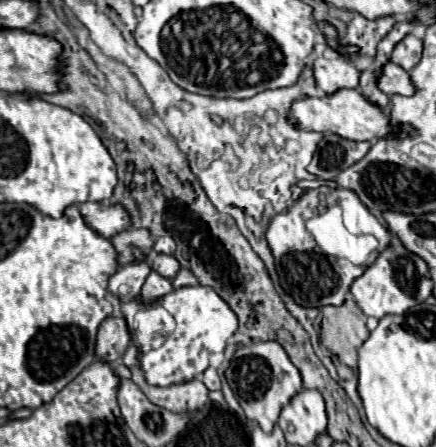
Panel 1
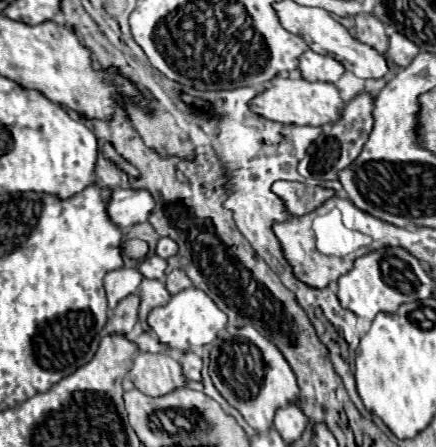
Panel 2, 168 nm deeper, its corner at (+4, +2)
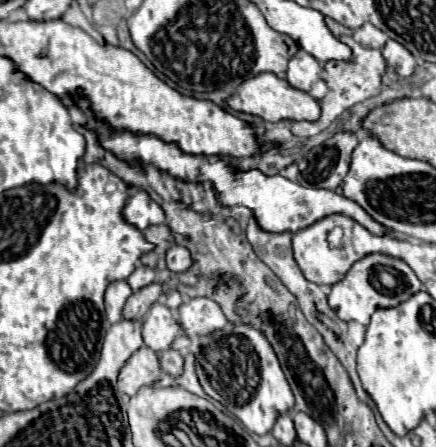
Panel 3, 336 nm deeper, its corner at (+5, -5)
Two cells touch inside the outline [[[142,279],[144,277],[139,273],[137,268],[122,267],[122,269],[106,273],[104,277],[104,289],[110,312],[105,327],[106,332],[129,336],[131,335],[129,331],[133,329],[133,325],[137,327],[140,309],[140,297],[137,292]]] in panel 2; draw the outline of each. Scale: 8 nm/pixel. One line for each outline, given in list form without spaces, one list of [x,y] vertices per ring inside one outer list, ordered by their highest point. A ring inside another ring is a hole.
[[[137,268],[117,269],[106,273],[104,277],[104,289],[108,301],[109,312],[115,310],[115,306],[131,293],[137,293],[143,275]]]
[[[131,293],[110,311],[105,331],[108,333],[120,333],[129,336],[133,325],[138,325],[138,312],[140,309],[140,297],[138,293]]]

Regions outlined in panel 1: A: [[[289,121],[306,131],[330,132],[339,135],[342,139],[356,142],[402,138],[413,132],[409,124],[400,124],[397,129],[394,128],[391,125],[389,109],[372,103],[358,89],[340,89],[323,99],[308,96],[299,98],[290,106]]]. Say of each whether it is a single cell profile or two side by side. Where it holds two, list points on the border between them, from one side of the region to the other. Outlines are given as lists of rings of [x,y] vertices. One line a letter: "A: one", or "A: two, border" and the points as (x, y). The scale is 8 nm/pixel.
A: one

